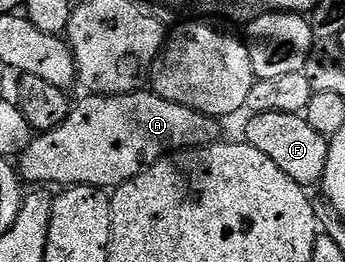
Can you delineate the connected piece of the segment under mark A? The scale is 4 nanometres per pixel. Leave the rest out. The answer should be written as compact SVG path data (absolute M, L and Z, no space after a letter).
M139 92L137 94L95 94L86 96L83 102L75 101L70 108L70 115L64 120L64 124L60 124L51 130L43 130L32 140L32 144L28 148L24 148L24 152L19 154L16 159L17 169L20 171L21 177L27 183L30 182L51 182L57 188L69 188L71 186L97 186L99 188L117 188L123 186L128 180L132 180L136 176L140 176L150 166L175 152L183 150L197 150L199 146L213 146L215 142L223 137L219 119L209 118L200 112L196 112L192 108L184 108L184 104L172 104L172 100L164 100L160 95L153 92Z

